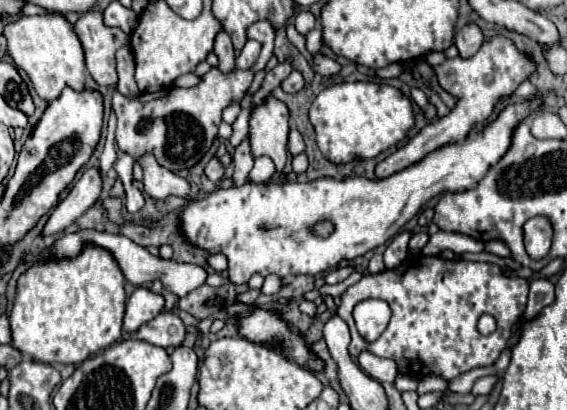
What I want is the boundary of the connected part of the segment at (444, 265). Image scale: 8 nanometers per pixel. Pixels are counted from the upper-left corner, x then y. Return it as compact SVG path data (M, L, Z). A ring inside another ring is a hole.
M409 256L393 270L385 270L379 274L367 274L357 284L349 286L341 296L341 306L337 314L347 322L351 330L351 344L349 356L355 360L361 352L371 352L375 356L391 358L397 362L399 372L415 378L423 378L427 374L441 374L445 380L457 378L459 374L477 368L477 366L491 366L499 354L505 350L507 340L511 336L513 324L519 320L521 312L525 310L529 294L529 284L523 278L505 278L497 264L487 262L469 262L469 260L445 260L441 256ZM365 298L381 298L391 306L391 320L387 330L375 340L367 342L359 336L355 322L353 322L353 306ZM483 314L491 314L497 322L497 330L489 336L479 334L477 320Z

